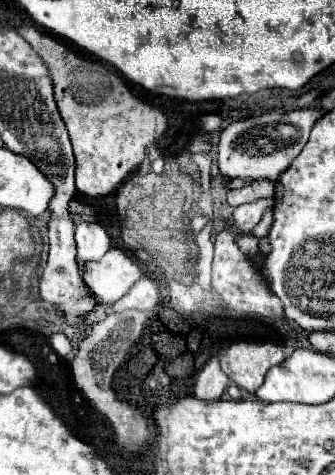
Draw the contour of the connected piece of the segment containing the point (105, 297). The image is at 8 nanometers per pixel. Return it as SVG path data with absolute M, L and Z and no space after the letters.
M111 248L99 262L83 266L83 280L99 302L113 304L143 276L139 264L119 248Z

